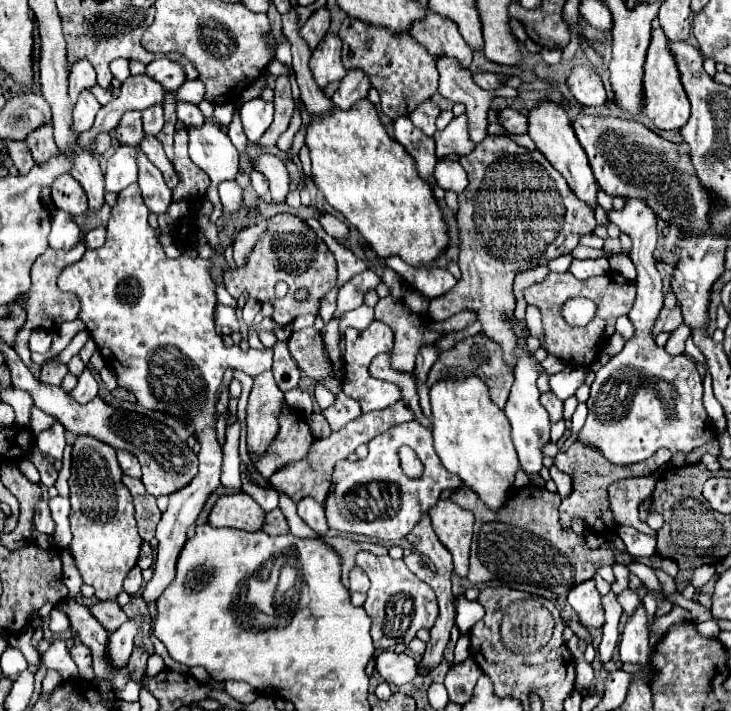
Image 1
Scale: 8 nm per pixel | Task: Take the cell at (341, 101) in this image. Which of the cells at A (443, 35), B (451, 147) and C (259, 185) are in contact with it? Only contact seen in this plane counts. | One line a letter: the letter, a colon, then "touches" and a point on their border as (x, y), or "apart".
A: apart
B: apart
C: apart

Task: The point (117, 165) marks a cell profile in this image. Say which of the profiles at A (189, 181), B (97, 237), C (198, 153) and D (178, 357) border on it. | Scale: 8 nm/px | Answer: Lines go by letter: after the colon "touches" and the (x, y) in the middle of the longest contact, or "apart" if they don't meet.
A: apart
B: apart
C: apart
D: touches (126, 187)

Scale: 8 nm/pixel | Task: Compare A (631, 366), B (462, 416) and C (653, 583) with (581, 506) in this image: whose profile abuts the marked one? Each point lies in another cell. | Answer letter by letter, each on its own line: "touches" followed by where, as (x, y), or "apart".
A: touches (622, 464)
B: apart
C: apart

